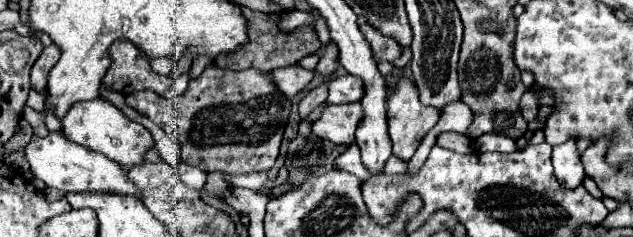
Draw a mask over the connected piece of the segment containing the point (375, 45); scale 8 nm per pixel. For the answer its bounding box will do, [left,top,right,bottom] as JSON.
[360,23,402,61]

